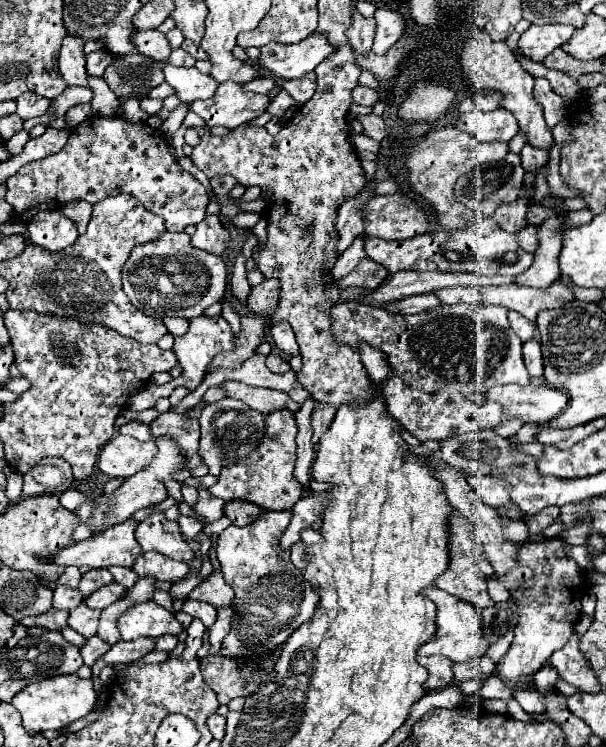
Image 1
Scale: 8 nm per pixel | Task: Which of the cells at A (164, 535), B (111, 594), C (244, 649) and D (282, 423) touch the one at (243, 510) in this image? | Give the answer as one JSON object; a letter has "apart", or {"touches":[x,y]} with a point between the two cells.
{"A":"apart","B":"apart","C":{"touches":[249,523]},"D":{"touches":[247,501]}}

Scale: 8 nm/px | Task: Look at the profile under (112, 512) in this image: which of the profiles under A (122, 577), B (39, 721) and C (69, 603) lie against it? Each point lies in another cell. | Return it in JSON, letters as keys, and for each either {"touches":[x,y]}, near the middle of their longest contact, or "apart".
{"A":"apart","B":"apart","C":"apart"}

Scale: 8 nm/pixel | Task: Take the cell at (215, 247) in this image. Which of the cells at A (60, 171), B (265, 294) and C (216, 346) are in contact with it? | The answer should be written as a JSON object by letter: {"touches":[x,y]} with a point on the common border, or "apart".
{"A":{"touches":[202,219]},"B":"apart","C":"apart"}

